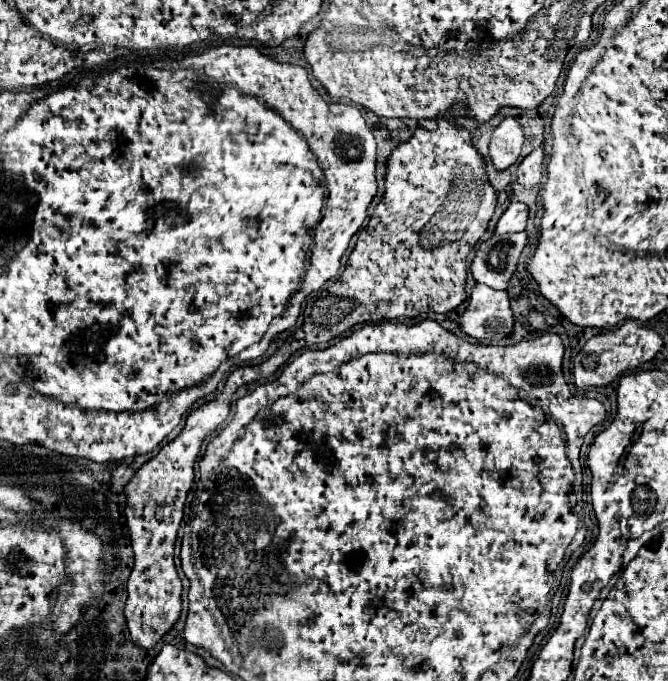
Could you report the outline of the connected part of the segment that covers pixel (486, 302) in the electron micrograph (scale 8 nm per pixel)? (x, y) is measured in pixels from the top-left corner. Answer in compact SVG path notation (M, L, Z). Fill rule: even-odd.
M477 283L469 297L469 307L461 315L461 329L475 339L509 337L515 325L507 291Z

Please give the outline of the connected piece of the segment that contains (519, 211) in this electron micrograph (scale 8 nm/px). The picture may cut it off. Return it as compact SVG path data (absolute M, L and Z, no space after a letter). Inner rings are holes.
M523 201L511 203L507 207L507 211L503 213L503 217L497 223L495 233L503 235L503 233L515 233L515 231L523 231L527 227L527 219L529 219L529 207Z

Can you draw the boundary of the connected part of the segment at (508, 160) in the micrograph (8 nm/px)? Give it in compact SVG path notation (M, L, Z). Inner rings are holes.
M505 117L493 131L489 143L489 155L497 169L507 169L519 161L519 151L523 145L523 127L517 117Z

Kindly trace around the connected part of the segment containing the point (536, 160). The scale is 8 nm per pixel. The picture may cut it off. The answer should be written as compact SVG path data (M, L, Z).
M541 145L519 163L519 167L517 167L519 183L525 187L535 187L543 175L543 161L545 161L545 149Z

